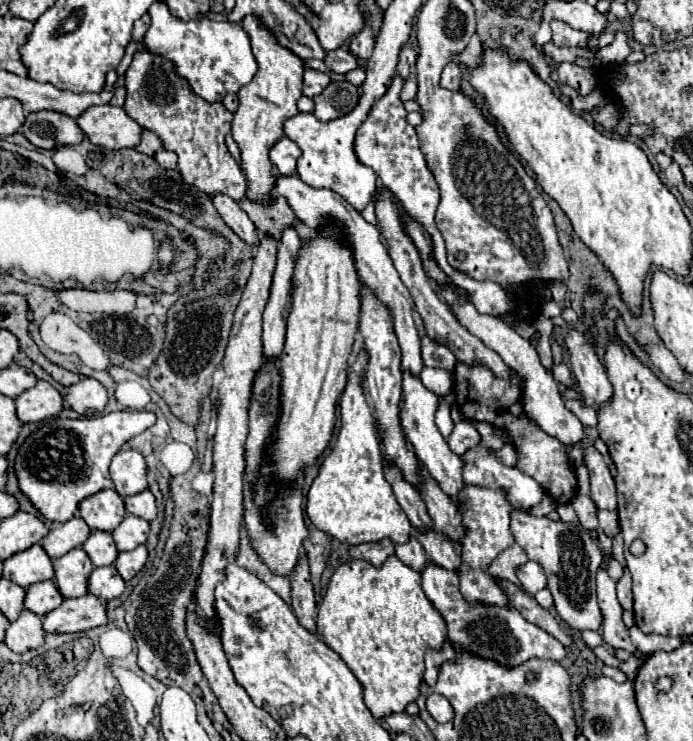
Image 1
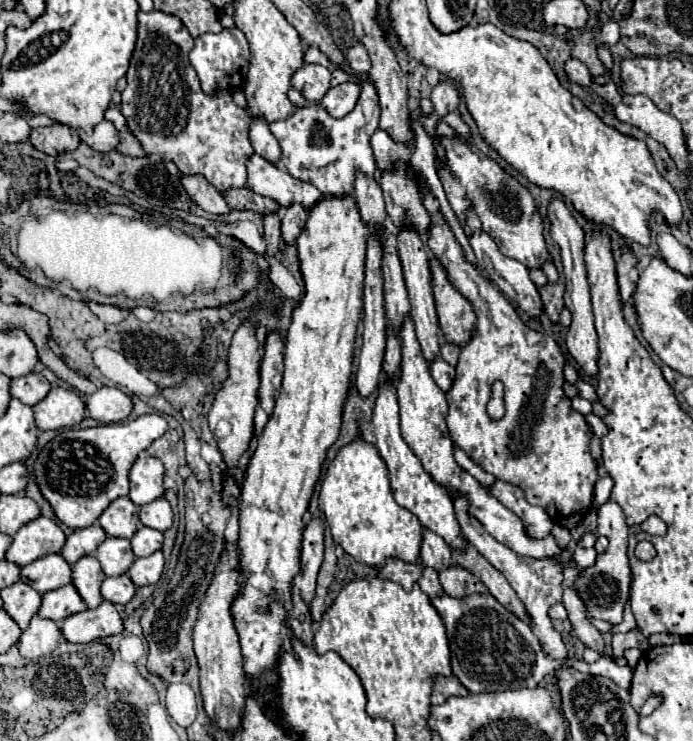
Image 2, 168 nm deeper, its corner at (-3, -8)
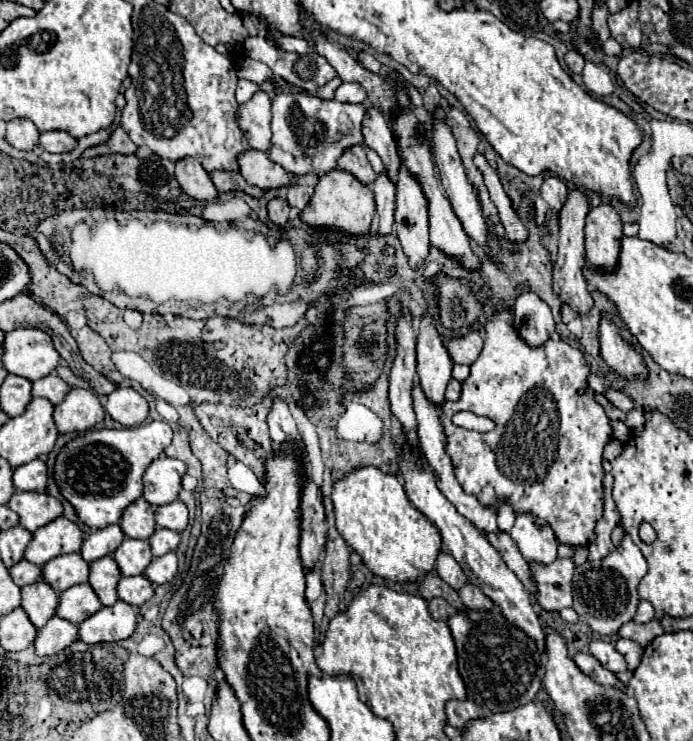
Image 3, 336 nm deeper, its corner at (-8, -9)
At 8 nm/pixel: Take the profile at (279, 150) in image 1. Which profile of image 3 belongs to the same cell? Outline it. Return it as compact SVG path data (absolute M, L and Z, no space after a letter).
M258 91L248 103L240 105L240 127L242 131L246 131L246 139L250 147L264 151L264 153L272 147L270 143L270 137L272 137L270 103L272 103L270 95Z

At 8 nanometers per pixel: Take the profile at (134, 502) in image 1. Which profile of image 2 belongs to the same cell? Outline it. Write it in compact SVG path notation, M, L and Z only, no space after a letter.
M157 498L157 500L141 506L139 520L143 526L165 532L167 528L173 526L173 510L165 498Z

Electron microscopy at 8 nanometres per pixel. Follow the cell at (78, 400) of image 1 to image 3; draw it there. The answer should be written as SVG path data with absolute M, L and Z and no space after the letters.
M118 387L106 397L106 413L124 427L140 425L148 415L146 399L132 387Z

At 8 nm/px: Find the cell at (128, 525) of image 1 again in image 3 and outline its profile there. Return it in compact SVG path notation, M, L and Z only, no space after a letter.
M156 529L152 533L152 537L148 539L148 545L150 545L150 551L154 557L160 557L168 551L174 551L178 547L178 541L180 541L180 535L176 531L168 531L168 529Z

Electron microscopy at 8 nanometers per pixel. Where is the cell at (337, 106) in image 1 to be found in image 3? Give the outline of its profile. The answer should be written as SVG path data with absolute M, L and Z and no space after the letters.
M342 83L336 89L334 99L340 101L340 103L364 103L366 101L366 91L358 83Z

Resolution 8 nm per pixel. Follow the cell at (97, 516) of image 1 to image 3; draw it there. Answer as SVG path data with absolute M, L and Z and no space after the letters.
M142 497L132 501L118 523L124 531L126 537L132 539L148 539L154 531L156 531L156 523L154 523L154 509L148 501L144 501Z

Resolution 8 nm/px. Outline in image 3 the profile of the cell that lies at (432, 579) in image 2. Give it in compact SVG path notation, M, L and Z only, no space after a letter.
M434 597L430 603L428 603L428 609L430 609L430 615L434 617L434 619L448 619L448 615L452 615L452 611L454 611L454 607L452 605L448 605L444 599L440 599L440 597Z

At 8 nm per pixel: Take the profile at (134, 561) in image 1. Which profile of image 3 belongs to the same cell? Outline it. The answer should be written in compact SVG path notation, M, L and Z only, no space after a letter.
M170 551L170 553L162 555L162 557L154 557L144 575L146 575L148 581L152 581L154 585L164 585L164 583L168 583L168 581L176 575L176 567L178 567L176 553Z

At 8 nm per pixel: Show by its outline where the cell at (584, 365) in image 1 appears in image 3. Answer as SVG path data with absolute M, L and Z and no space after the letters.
M546 177L542 183L542 189L540 189L540 195L554 213L560 213L562 205L566 203L566 197L568 197L568 187L558 177Z

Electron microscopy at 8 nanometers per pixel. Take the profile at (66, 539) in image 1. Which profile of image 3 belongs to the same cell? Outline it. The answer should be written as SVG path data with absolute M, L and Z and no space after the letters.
M108 525L104 529L96 529L92 531L82 547L80 547L80 555L84 561L92 563L100 557L112 555L112 551L116 551L116 547L124 541L124 533L120 533L120 525Z

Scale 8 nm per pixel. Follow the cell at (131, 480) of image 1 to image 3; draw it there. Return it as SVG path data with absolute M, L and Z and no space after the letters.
M160 455L148 465L144 473L142 497L150 505L166 505L176 501L180 491L180 477L184 475L184 471L186 467L182 461Z

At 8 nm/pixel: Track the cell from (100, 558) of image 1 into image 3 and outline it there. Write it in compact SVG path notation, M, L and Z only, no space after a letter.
M126 537L122 545L114 551L114 561L118 563L122 575L142 575L148 563L152 561L152 553L146 541Z

